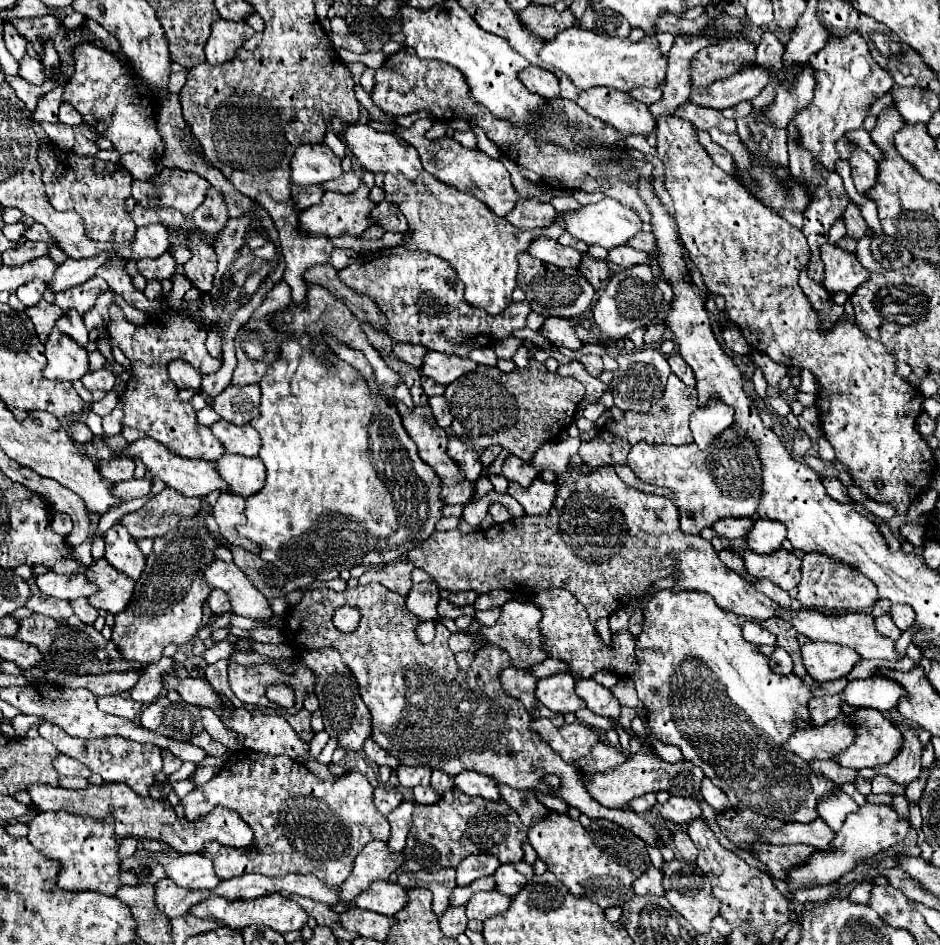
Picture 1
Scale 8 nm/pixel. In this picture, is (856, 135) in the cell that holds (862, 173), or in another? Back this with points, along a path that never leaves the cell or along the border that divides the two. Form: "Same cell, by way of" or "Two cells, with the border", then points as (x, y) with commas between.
Two cells, with the border (852, 147), (857, 147), (861, 150), (864, 150), (865, 152), (868, 152), (878, 163)

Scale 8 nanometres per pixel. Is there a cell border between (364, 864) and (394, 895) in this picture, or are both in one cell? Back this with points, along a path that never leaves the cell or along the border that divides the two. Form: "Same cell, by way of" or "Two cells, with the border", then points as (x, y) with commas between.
Two cells, with the border (353, 901), (361, 892), (367, 891), (367, 888), (370, 888), (370, 885), (372, 883), (375, 883), (376, 881), (389, 881)

